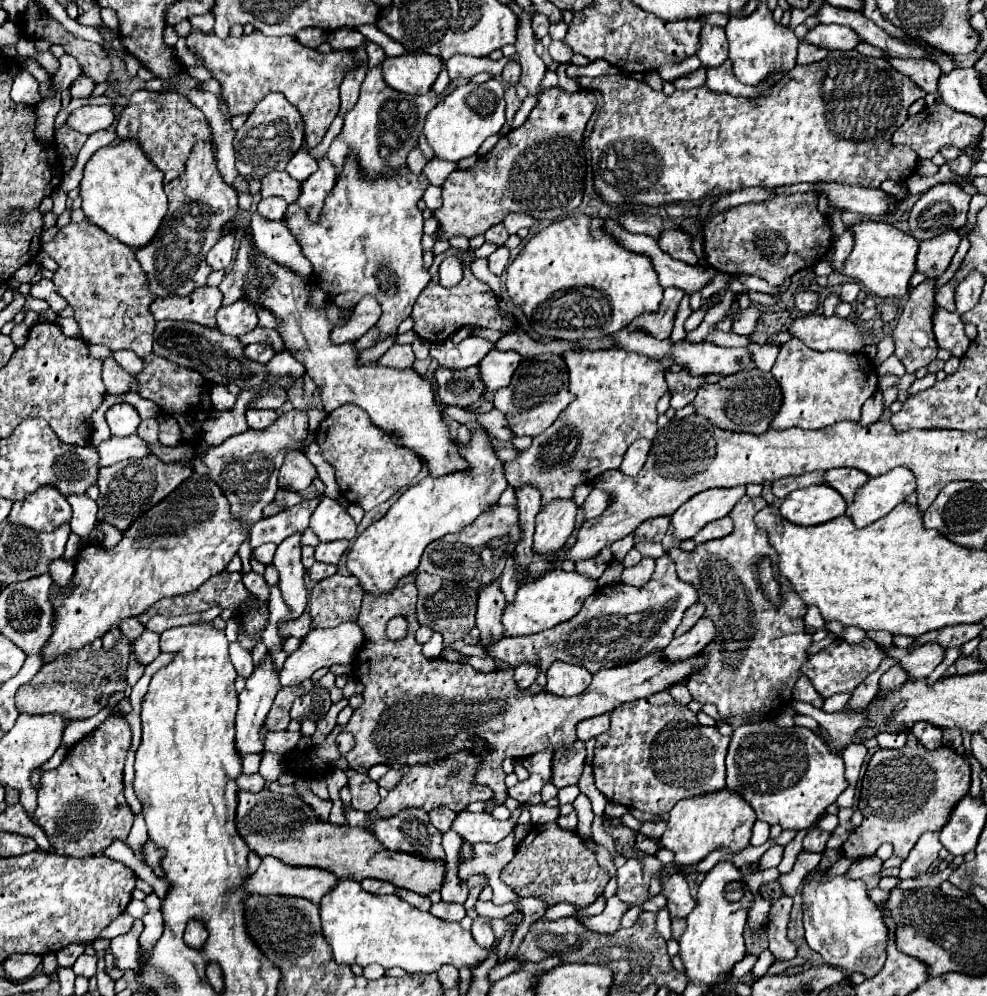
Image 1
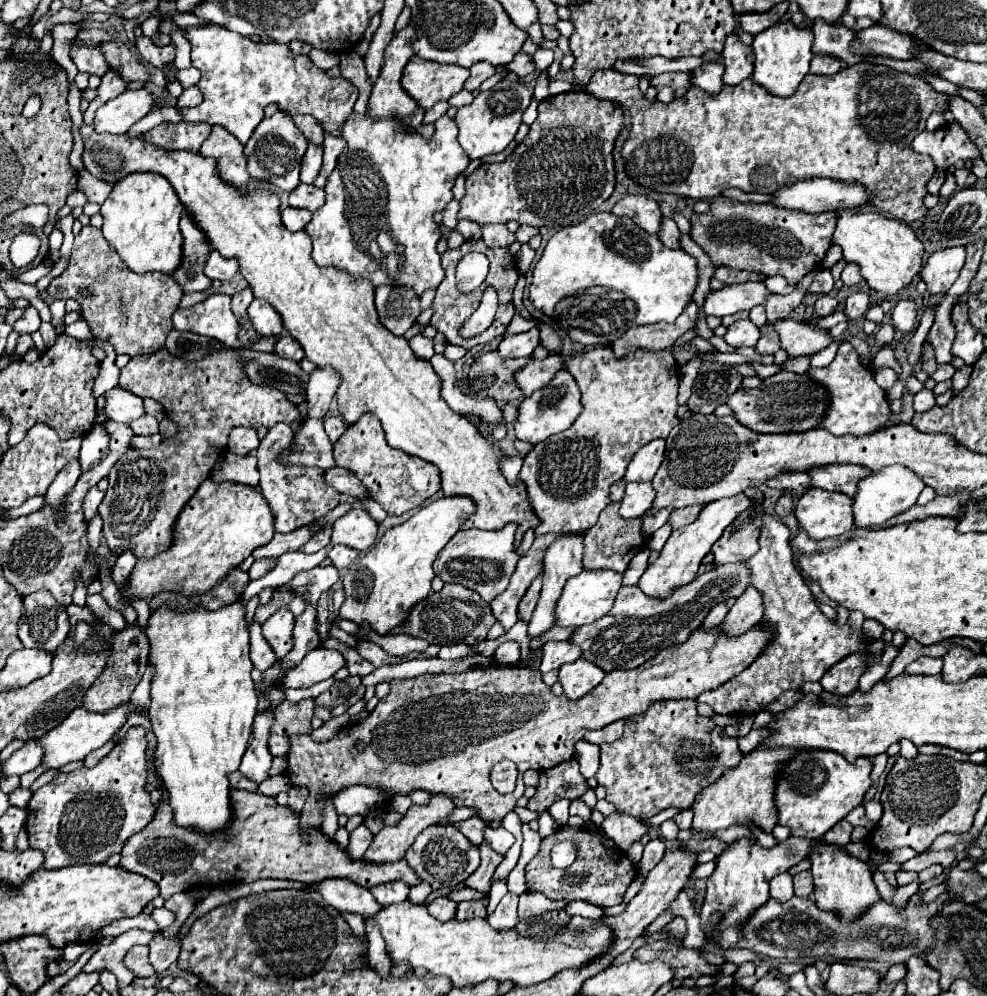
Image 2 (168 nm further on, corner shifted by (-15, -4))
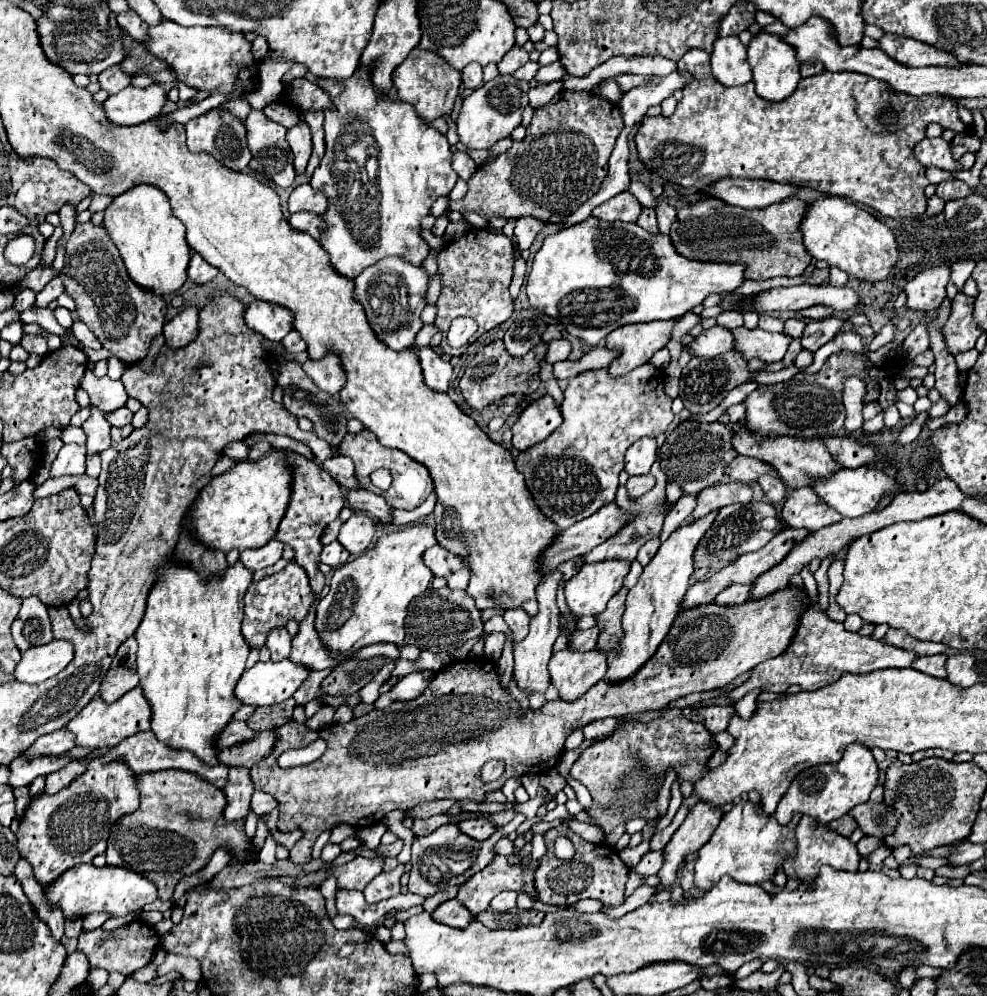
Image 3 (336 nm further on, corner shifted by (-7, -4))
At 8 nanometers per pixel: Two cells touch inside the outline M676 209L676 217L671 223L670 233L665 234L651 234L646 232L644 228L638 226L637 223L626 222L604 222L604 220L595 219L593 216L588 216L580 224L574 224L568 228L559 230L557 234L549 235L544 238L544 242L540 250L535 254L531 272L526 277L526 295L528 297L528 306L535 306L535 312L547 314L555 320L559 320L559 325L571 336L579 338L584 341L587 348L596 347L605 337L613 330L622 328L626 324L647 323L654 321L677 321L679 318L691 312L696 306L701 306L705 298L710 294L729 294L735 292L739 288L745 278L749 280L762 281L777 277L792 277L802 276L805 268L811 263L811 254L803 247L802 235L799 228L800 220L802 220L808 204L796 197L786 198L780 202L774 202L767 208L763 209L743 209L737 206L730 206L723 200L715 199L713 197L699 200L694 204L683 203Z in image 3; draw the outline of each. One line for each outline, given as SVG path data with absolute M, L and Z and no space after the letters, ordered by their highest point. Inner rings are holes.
M713 197L699 200L694 204L683 203L676 209L676 217L671 223L670 233L672 247L680 256L690 260L716 263L743 263L746 265L746 278L762 281L777 277L802 276L805 268L811 263L811 254L803 247L802 235L799 228L808 204L796 197L786 198L780 202L774 202L763 209L743 209L730 206L723 200Z
M588 216L580 224L574 224L568 228L559 230L557 234L549 235L544 238L544 242L540 250L535 254L531 272L526 277L526 295L528 297L528 306L535 306L535 312L547 314L555 320L559 320L559 325L571 336L584 341L587 348L596 347L605 337L613 330L622 328L626 324L647 323L654 321L677 321L679 318L691 312L696 306L701 306L705 298L710 294L729 294L735 292L746 278L746 265L743 263L716 263L716 262L701 262L698 260L690 260L684 256L680 256L672 247L671 239L665 234L651 234L646 232L644 228L638 226L637 223L626 222L604 222L604 220L595 219L593 216Z

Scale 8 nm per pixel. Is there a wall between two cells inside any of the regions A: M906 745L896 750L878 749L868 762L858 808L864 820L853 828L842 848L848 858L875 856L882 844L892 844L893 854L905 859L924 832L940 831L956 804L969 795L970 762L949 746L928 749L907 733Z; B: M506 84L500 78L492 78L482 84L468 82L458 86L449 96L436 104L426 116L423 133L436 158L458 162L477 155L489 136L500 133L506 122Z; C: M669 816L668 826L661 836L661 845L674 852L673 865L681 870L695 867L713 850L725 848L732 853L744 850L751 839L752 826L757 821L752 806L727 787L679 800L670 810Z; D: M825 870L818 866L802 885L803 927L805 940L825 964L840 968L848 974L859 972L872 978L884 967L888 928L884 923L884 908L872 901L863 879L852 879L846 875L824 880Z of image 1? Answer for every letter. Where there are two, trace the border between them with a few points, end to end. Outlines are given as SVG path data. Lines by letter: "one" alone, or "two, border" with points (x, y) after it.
A: one
B: one
C: one
D: one

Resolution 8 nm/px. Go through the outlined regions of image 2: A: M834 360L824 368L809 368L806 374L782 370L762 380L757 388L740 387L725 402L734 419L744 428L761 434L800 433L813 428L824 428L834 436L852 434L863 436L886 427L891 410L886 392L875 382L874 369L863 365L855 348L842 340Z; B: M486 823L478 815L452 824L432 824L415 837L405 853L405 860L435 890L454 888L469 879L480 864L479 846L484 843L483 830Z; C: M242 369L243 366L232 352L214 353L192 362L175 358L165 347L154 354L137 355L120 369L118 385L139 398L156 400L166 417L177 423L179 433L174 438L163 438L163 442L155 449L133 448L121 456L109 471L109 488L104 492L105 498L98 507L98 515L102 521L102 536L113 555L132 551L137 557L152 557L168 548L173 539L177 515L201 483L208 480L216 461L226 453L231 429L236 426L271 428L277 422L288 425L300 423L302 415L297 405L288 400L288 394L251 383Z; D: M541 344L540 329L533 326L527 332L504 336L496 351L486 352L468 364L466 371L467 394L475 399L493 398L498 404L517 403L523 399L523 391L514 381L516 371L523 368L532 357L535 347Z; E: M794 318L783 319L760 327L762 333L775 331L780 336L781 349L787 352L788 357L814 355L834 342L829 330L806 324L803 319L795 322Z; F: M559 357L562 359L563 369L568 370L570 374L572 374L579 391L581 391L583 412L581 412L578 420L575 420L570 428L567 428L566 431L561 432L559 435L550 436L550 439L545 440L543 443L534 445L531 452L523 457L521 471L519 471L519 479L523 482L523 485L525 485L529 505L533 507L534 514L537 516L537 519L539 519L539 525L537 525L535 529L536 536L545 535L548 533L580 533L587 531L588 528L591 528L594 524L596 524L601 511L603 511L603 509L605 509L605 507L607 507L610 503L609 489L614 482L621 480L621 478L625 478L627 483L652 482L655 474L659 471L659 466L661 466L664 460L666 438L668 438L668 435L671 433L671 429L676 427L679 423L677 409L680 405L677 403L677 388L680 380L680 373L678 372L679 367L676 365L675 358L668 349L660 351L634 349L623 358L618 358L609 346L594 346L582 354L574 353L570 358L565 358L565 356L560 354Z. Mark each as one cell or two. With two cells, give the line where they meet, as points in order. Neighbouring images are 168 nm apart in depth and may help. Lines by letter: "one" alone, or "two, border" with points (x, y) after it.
A: two, border (805, 375), (814, 380), (827, 395), (826, 410), (821, 416), (819, 426)
B: two, border (453, 825), (465, 836), (477, 847)
C: one
D: two, border (496, 351), (501, 357), (529, 357)
E: one
F: two, border (665, 439), (656, 438), (646, 443), (630, 459), (624, 472), (624, 477)

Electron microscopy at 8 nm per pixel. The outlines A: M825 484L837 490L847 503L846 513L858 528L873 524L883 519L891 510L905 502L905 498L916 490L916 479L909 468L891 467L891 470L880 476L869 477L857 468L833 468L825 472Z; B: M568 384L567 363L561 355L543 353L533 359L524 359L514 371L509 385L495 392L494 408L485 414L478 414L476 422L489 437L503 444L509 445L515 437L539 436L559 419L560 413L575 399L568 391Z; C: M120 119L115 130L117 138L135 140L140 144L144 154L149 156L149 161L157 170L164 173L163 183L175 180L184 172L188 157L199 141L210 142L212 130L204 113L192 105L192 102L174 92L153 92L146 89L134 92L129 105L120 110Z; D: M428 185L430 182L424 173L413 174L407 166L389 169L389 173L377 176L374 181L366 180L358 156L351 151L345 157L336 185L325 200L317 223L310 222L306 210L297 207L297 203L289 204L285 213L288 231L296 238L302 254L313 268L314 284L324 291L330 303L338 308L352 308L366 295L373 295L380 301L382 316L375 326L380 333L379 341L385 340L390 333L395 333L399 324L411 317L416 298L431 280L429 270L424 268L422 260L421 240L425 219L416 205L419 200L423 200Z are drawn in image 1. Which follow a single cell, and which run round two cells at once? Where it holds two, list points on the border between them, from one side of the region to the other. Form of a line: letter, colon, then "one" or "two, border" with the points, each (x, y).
A: two, border (869, 477), (856, 491), (847, 504)
B: two, border (494, 408), (496, 407), (503, 413), (507, 427), (515, 436)
C: one
D: one

